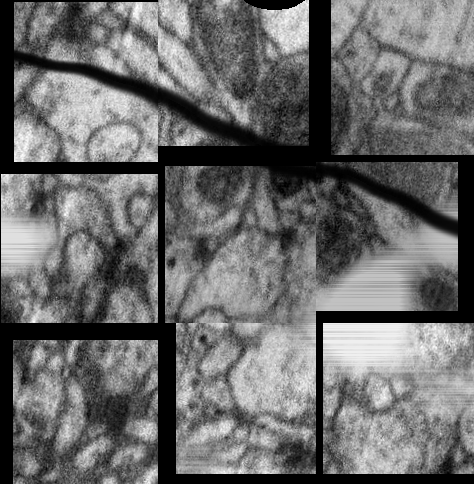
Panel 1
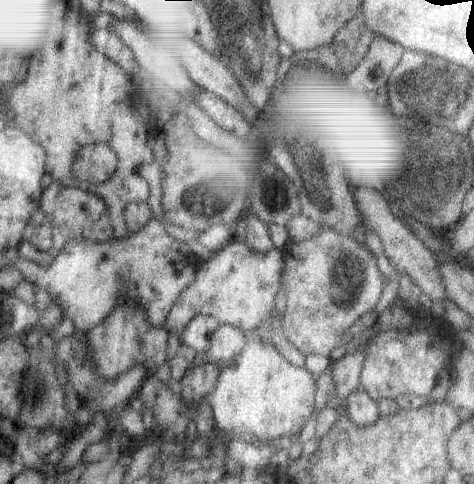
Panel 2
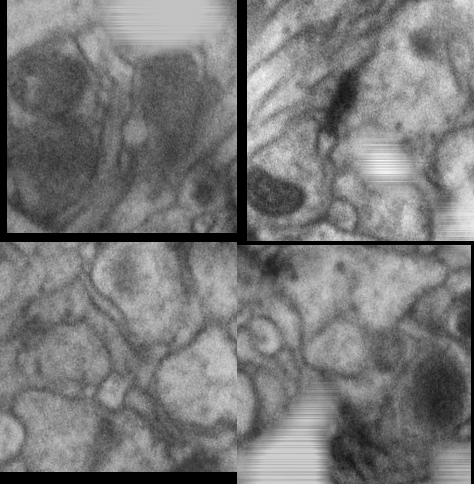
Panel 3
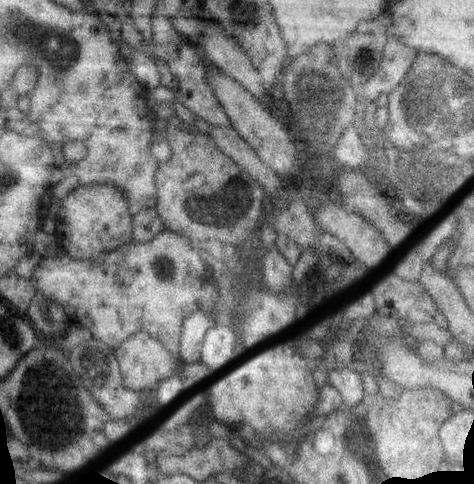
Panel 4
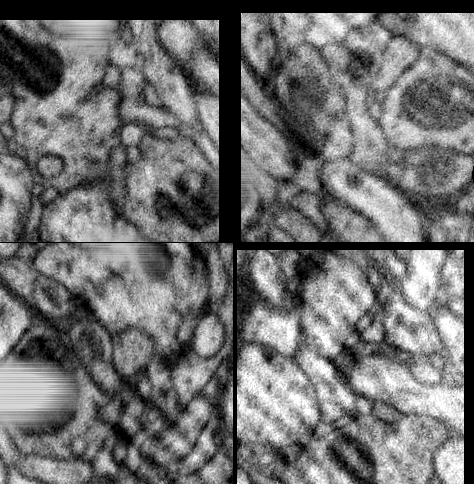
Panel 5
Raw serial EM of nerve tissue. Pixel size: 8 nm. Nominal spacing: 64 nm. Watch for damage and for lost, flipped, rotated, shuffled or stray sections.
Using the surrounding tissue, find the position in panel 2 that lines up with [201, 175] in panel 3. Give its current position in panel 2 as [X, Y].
[279, 184]

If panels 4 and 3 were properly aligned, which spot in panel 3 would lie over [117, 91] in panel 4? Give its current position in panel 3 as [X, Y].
[371, 82]

